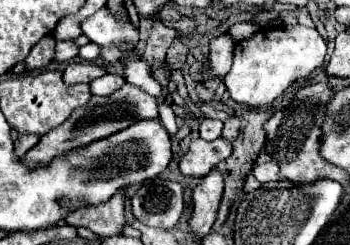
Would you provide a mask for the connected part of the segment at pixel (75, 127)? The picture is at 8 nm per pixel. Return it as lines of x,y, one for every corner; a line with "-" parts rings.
126,83
122,89
118,89
114,95
106,95
106,97
90,97
90,101
84,107
78,107
62,125
54,127
50,133
46,133
36,147
32,147
24,161
26,165
34,167
40,163
46,163
50,159
54,159
58,153
66,151
66,149
76,149
82,145
88,145
90,141
98,141
102,137
108,137
116,131
122,131
126,127
130,127
132,123
140,121
140,119
156,119
158,117
158,105
156,99
150,97
148,93
144,93
142,89

